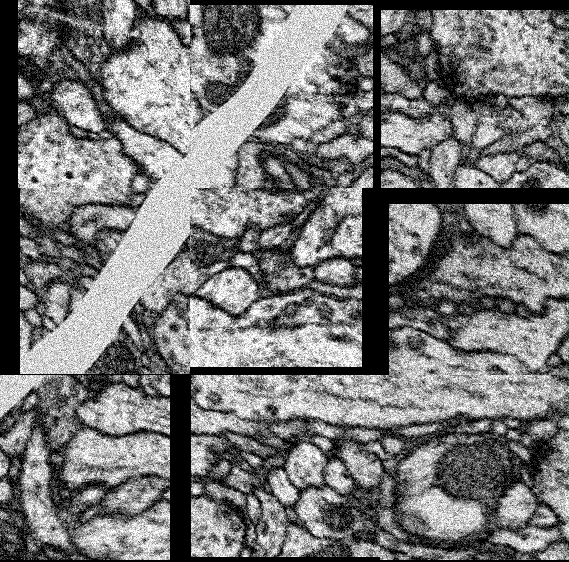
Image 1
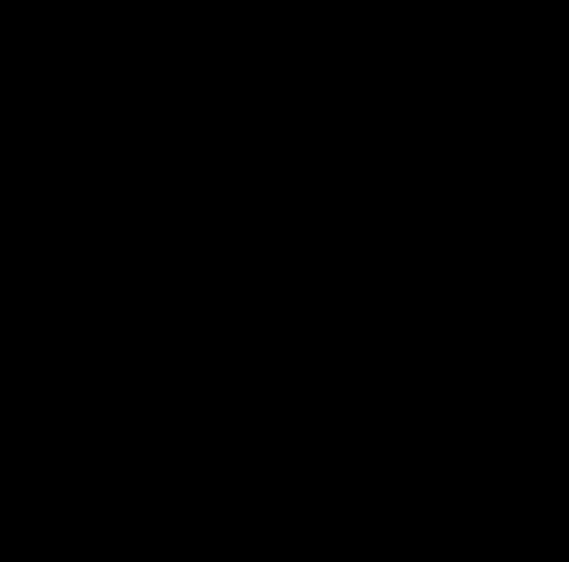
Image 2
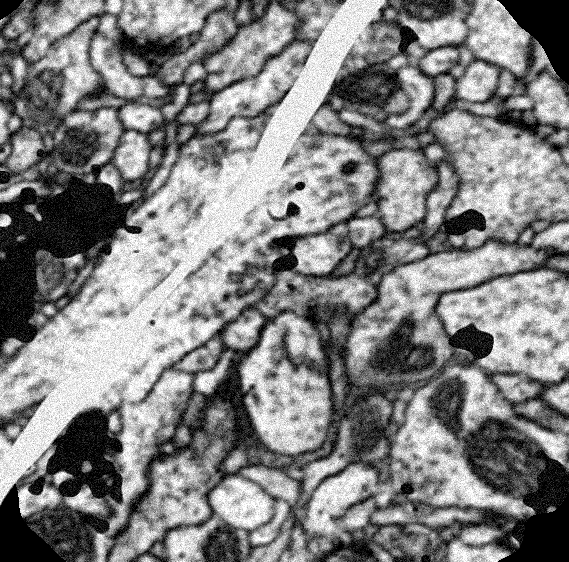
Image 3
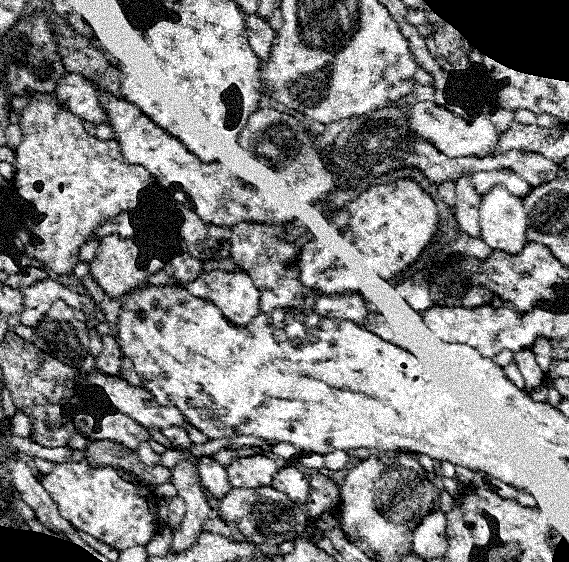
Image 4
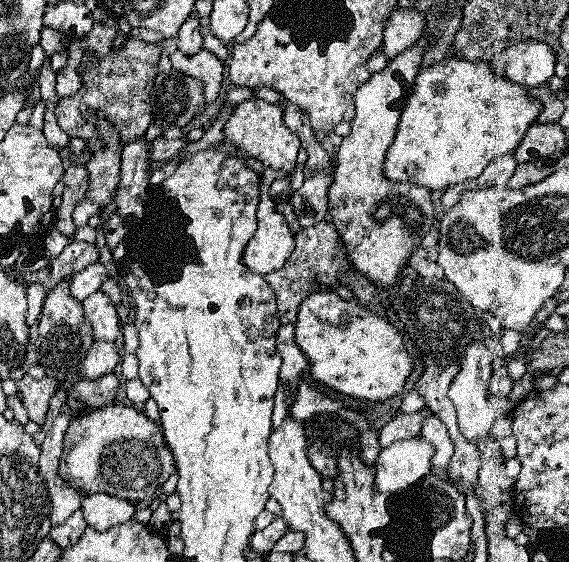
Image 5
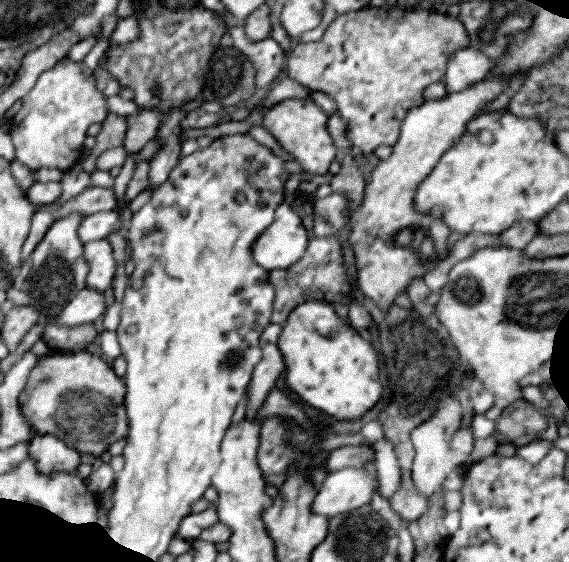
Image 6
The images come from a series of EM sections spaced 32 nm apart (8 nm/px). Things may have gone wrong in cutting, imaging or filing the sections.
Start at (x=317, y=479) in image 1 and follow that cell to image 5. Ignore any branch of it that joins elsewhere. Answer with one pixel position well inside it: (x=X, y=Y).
(x=99, y=309)

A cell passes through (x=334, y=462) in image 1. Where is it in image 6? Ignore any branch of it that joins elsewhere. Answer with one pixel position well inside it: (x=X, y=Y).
(x=89, y=304)

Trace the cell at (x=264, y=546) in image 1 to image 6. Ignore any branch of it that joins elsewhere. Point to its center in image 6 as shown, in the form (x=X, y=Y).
(x=95, y=199)

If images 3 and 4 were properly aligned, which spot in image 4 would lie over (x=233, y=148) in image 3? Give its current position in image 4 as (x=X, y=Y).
(x=188, y=392)

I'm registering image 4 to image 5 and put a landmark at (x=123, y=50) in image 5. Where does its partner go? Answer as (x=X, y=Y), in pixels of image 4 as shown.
(x=0, y=369)

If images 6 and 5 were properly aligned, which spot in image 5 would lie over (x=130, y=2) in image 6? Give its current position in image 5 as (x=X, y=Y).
(x=59, y=55)

